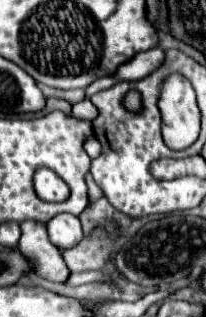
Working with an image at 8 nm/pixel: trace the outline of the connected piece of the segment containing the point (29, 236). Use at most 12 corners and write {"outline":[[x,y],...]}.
{"outline":[[21,224],[21,252],[35,272],[67,282],[69,268],[49,242],[47,224]]}

